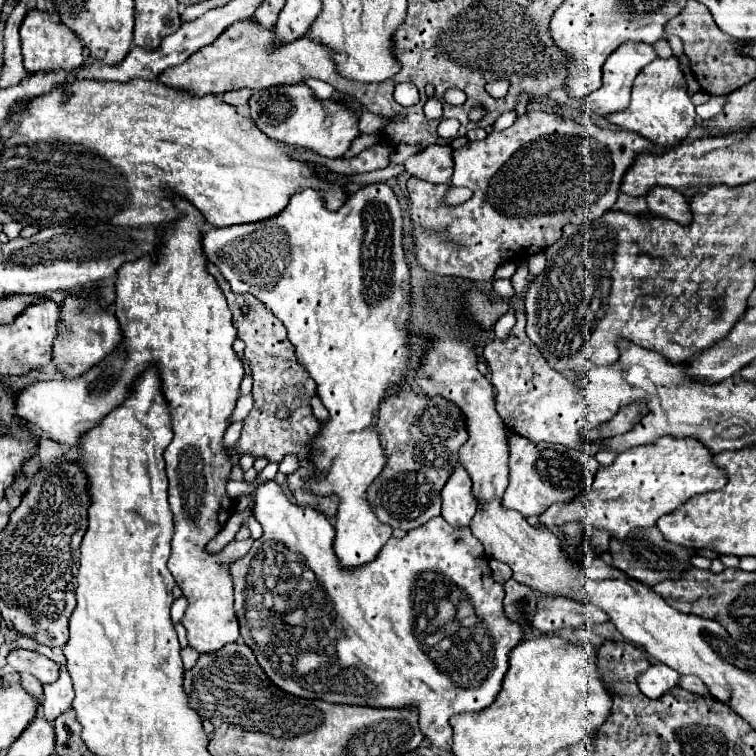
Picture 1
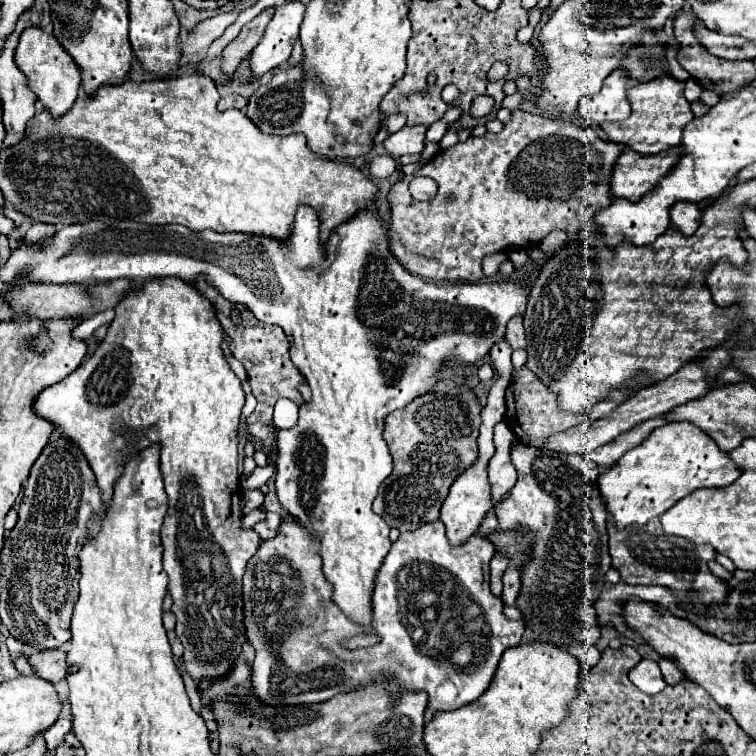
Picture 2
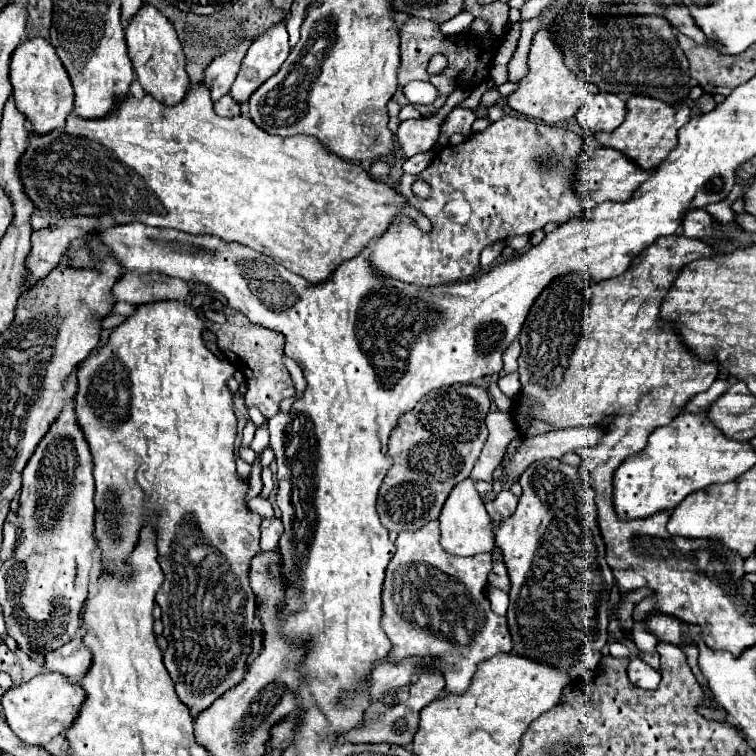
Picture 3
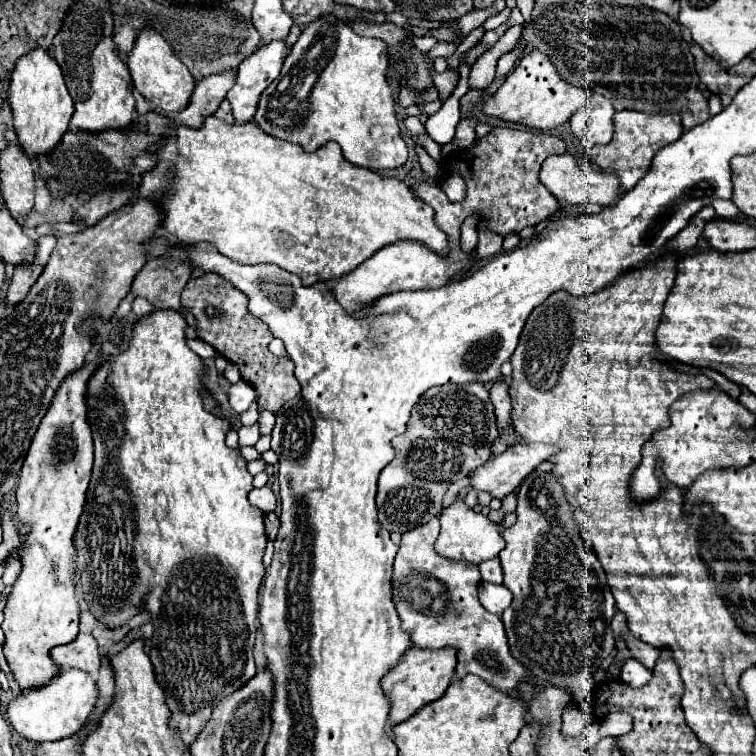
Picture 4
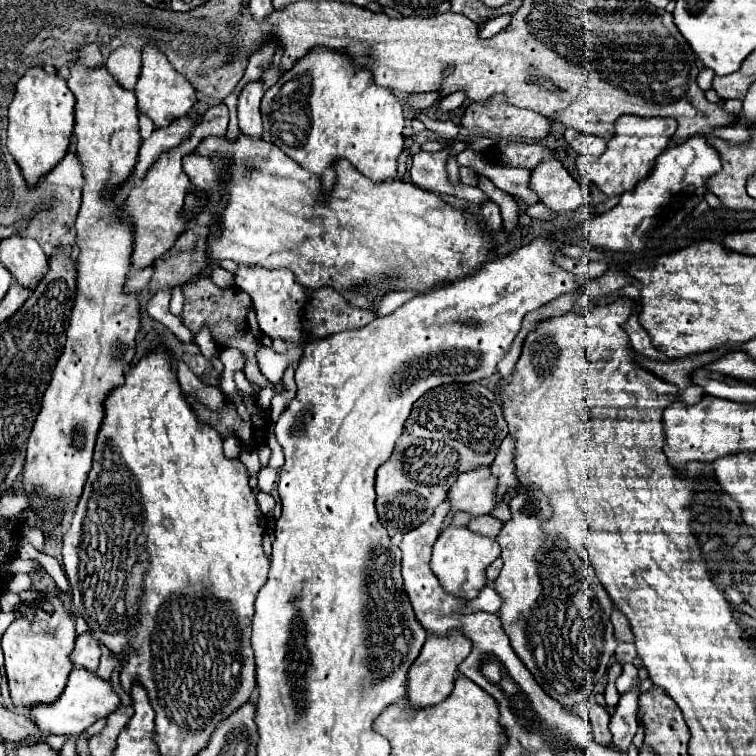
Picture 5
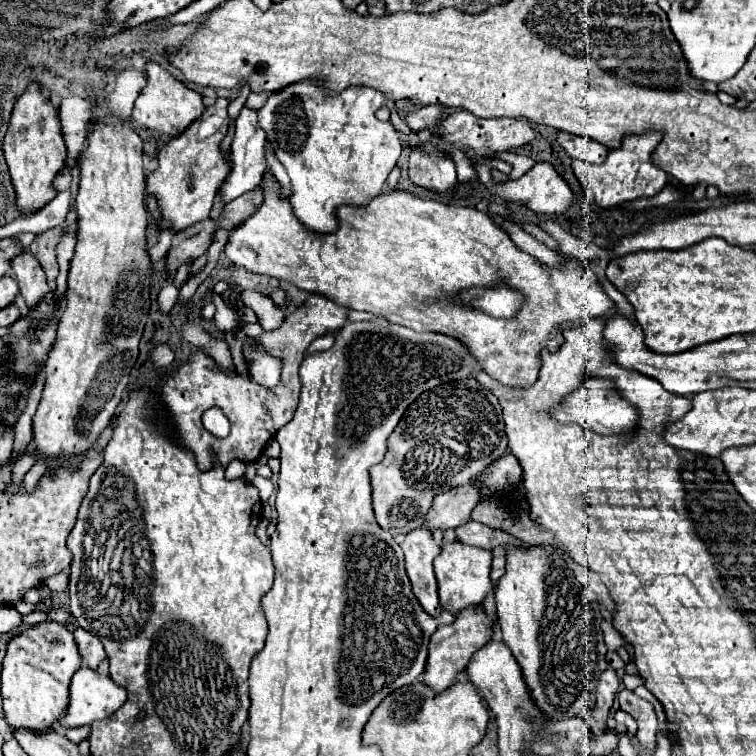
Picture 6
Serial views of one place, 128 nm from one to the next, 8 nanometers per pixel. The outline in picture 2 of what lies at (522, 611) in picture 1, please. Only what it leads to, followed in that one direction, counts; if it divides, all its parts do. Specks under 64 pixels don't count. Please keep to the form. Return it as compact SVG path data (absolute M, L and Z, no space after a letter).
M508 566L508 570L504 572L504 592L502 592L502 600L506 606L514 606L516 600L518 600L518 594L520 594L520 584L522 584L522 576L520 576L520 570L516 566Z

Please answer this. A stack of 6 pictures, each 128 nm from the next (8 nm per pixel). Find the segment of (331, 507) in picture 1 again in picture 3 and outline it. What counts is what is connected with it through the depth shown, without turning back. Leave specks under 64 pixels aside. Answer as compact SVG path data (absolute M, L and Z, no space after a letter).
M232 310L232 314L228 314L226 318L228 320L224 324L224 330L216 332L218 346L228 356L228 360L234 364L234 368L238 368L246 378L246 384L248 384L248 390L244 394L246 406L258 408L264 416L274 416L276 404L280 404L280 400L284 400L284 398L294 396L294 384L292 384L290 372L286 370L286 366L282 362L286 340L280 332L252 324L240 312Z

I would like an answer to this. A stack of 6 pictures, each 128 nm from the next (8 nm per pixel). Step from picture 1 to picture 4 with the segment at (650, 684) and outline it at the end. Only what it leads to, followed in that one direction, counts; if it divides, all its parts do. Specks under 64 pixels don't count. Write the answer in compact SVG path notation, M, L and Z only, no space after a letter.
M626 660L620 672L620 680L630 684L632 688L640 688L644 684L648 684L648 680L652 678L652 670L648 670L644 664L640 664L638 660Z

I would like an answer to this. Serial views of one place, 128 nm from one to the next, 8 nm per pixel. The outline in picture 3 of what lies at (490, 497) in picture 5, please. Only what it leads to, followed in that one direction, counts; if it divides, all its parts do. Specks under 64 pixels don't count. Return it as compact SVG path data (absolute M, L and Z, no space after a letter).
M600 424L594 428L564 428L554 430L546 434L538 434L534 438L524 438L516 454L512 456L510 464L504 468L504 474L510 478L516 478L532 464L534 460L542 458L562 458L568 452L576 452L580 448L588 448L600 442L604 432L608 430L608 424Z

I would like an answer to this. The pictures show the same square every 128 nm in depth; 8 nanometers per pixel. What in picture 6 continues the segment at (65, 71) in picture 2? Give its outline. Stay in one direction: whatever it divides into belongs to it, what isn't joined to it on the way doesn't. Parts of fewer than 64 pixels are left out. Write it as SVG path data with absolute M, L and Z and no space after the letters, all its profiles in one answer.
M28 88L28 92L16 100L16 108L12 110L12 120L4 136L4 156L16 188L16 204L22 212L36 212L58 194L52 188L52 180L64 168L66 142L62 136L58 108L44 96L44 92L40 92L40 88Z

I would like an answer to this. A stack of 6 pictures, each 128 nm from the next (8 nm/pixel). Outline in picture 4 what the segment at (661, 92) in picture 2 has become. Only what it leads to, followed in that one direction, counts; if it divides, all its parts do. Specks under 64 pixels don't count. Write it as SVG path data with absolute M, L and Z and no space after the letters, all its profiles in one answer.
M622 110L614 114L614 138L606 146L596 146L588 150L588 156L594 158L594 162L608 172L616 172L622 182L622 192L628 192L628 188L636 186L640 176L648 172L652 164L652 156L672 140L678 140L684 132L680 116L656 116L636 110Z

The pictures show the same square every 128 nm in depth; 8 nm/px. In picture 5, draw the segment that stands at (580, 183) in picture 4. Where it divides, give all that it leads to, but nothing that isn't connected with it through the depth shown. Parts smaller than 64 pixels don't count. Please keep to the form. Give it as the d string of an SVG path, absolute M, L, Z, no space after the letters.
M548 158L532 170L532 190L554 212L570 212L580 208L588 196L582 184L570 176L558 158Z

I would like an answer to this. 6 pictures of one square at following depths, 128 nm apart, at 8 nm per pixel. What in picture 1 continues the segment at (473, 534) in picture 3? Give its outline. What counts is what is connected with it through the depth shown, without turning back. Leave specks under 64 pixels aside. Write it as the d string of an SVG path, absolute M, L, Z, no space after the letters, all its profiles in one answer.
M458 464L442 488L442 516L452 526L468 526L472 522L474 514L476 514L476 498L472 496L472 482L470 482L470 476L464 470L464 466Z

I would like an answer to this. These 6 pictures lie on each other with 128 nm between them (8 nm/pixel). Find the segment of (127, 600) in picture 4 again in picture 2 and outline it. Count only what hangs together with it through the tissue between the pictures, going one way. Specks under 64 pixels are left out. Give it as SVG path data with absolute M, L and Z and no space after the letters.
M152 278L144 284L140 284L138 288L134 288L124 300L120 300L120 304L116 306L116 316L108 328L108 336L104 338L104 342L98 346L98 350L90 356L90 360L84 360L80 364L80 368L76 368L76 372L68 374L64 380L60 380L58 384L52 384L48 388L44 388L36 400L34 400L34 410L36 416L46 418L48 422L54 424L54 428L58 428L70 442L74 442L82 454L86 456L92 472L96 474L98 486L102 490L102 500L104 504L110 502L112 498L112 484L116 482L116 478L120 476L120 466L122 462L132 456L132 452L142 450L144 446L150 446L154 442L162 444L162 452L160 452L160 470L164 476L164 484L166 484L166 494L168 494L168 504L170 510L164 518L164 526L162 526L162 546L164 546L164 570L170 578L168 584L168 594L174 598L172 604L172 612L176 614L176 634L184 646L184 668L188 670L188 674L194 678L194 682L198 684L202 678L218 678L224 676L232 662L242 654L242 644L246 642L246 632L244 632L244 622L242 622L242 574L246 568L246 562L254 556L254 552L260 546L260 536L254 530L242 530L240 528L240 520L242 520L242 506L240 506L240 490L238 490L238 420L240 420L240 410L244 406L244 390L240 380L236 378L236 374L232 372L230 364L226 362L224 350L222 350L222 342L224 342L226 334L224 328L220 324L220 320L216 318L216 310L214 304L204 298L190 282L180 280L180 278Z

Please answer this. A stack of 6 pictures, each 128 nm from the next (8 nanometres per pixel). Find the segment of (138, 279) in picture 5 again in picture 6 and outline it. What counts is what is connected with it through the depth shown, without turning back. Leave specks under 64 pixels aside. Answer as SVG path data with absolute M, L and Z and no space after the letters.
M162 230L158 242L148 248L148 256L150 256L152 266L156 266L156 264L166 256L166 252L168 252L168 248L170 248L170 238L172 238L172 232L170 232L170 230Z

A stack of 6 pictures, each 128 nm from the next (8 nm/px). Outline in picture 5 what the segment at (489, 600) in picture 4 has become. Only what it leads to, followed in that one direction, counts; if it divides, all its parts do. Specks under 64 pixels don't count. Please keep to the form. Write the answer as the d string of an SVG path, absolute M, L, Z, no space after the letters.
M492 584L484 586L480 590L480 594L468 602L466 610L468 612L476 612L476 610L484 610L484 612L498 612L502 608L502 600L500 600L500 594L494 590Z

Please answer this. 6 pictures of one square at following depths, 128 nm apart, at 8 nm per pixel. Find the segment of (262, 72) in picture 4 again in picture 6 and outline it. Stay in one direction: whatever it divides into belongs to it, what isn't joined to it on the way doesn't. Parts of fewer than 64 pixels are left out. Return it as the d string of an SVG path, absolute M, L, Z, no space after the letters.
M244 106L234 128L236 136L232 142L232 172L222 184L222 194L226 202L242 196L244 192L254 190L266 170L266 134L258 124L258 112L254 108Z

